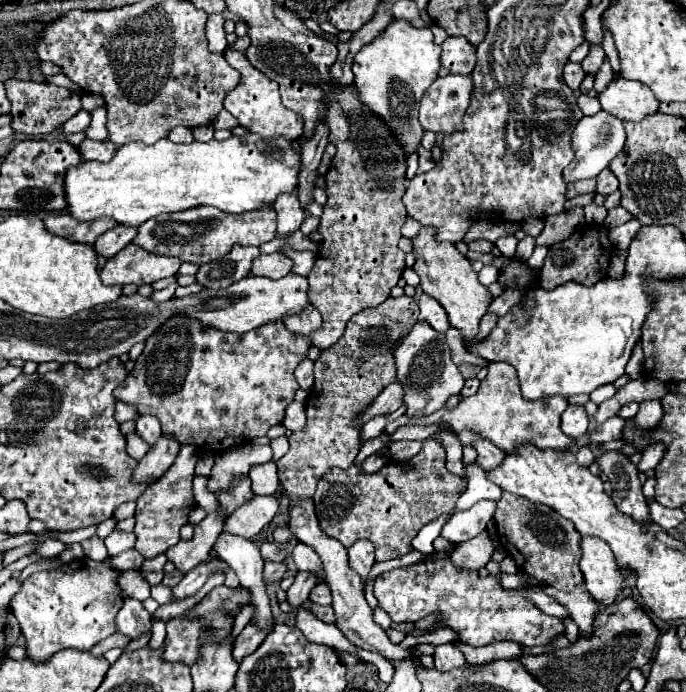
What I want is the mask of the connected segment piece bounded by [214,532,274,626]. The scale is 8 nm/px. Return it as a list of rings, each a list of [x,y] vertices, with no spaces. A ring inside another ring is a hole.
[[[220,532],[220,536],[214,542],[214,552],[218,558],[228,562],[230,568],[234,568],[234,572],[240,578],[240,584],[248,586],[248,590],[252,592],[250,604],[256,606],[256,614],[252,620],[258,622],[260,626],[274,624],[270,600],[266,594],[266,586],[262,582],[264,560],[260,554],[260,546],[250,538]]]

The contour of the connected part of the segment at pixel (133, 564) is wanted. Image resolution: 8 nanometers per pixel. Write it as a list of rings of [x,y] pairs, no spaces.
[[[126,550],[126,552],[122,552],[117,556],[111,556],[109,562],[120,571],[140,570],[144,558],[136,550]]]

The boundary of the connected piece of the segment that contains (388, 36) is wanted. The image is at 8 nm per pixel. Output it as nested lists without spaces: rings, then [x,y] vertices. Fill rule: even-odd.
[[[392,20],[384,32],[380,32],[370,44],[366,44],[352,64],[356,76],[354,84],[360,90],[360,100],[370,106],[372,112],[388,120],[390,128],[396,128],[404,148],[412,154],[420,140],[424,128],[418,122],[418,106],[424,90],[436,80],[440,68],[440,46],[434,42],[430,28],[414,28],[408,20]]]

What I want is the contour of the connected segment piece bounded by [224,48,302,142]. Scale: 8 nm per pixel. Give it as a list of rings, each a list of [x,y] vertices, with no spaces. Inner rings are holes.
[[[228,48],[224,52],[226,62],[236,68],[240,72],[240,84],[226,94],[224,98],[224,108],[240,122],[240,126],[246,126],[250,132],[260,134],[262,138],[272,138],[272,136],[284,136],[286,140],[296,140],[302,136],[302,124],[300,124],[300,116],[296,116],[292,110],[284,108],[280,102],[280,94],[278,94],[278,84],[274,80],[270,80],[268,76],[260,74],[246,58],[246,54]]]

